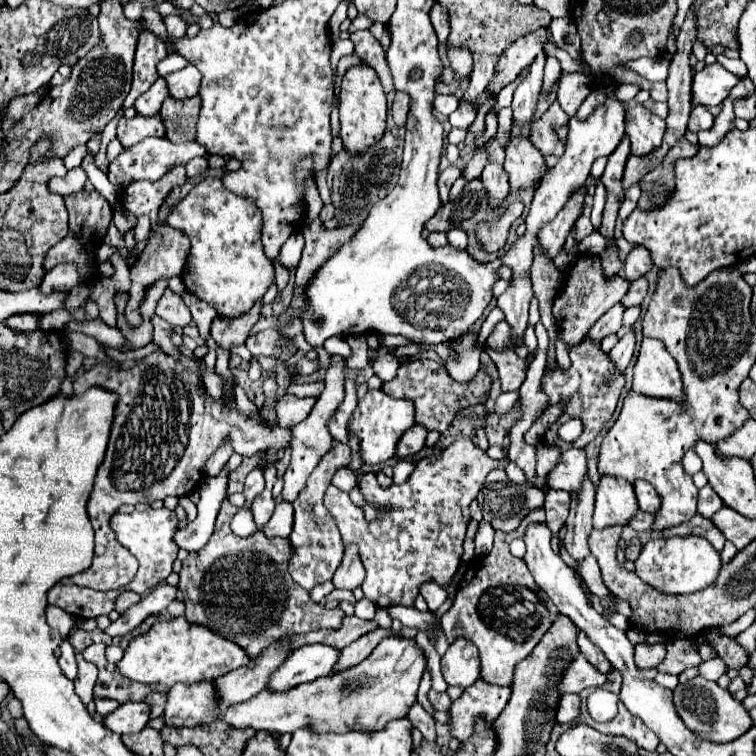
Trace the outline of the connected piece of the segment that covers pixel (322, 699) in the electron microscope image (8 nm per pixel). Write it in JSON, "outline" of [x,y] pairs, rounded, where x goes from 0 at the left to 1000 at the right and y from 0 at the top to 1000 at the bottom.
{"outline":[[[512,841],[499,852],[488,870],[475,876],[472,881],[451,889],[438,889],[427,897],[396,905],[377,915],[358,918],[356,913],[345,913],[327,931],[321,929],[303,934],[295,944],[295,952],[306,963],[335,963],[358,971],[388,971],[396,963],[411,963],[417,971],[430,971],[433,966],[496,968],[504,966],[512,955],[538,947],[541,937],[549,929],[562,881],[562,865],[549,854],[546,847]]]}

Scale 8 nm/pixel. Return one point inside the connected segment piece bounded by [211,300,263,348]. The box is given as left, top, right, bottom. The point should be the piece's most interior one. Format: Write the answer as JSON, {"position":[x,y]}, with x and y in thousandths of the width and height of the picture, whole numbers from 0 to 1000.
{"position":[302,439]}

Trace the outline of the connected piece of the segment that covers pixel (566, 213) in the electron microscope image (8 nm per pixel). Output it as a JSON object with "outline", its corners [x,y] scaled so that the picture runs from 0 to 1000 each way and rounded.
{"outline":[[[769,246],[766,251],[761,251],[755,257],[755,262],[747,267],[745,278],[739,278],[739,283],[734,286],[734,291],[729,291],[726,296],[721,296],[713,304],[713,320],[729,336],[729,341],[745,328],[750,310],[755,307],[761,291],[769,286],[774,254],[776,254],[774,246]]]}

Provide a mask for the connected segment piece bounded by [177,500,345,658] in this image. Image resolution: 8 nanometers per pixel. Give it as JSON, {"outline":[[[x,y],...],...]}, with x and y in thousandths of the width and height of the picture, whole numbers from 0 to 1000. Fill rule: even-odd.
{"outline":[[[298,661],[287,680],[279,714],[242,741],[234,775],[237,780],[245,780],[245,817],[311,849],[329,865],[329,870],[343,868],[374,841],[422,831],[451,831],[456,810],[451,804],[438,807],[414,796],[409,783],[385,765],[380,754],[388,733],[385,714],[353,712],[348,709],[348,701],[340,701],[327,712],[311,709],[303,698],[311,677],[313,672]],[[261,759],[269,759],[269,786],[266,762]]]}

